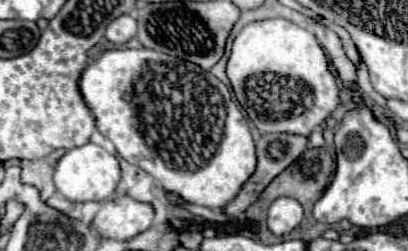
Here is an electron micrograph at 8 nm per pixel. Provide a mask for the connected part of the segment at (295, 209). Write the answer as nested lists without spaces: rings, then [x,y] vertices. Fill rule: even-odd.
[[[277,198],[267,214],[269,228],[295,228],[303,218],[303,208],[293,198]]]

